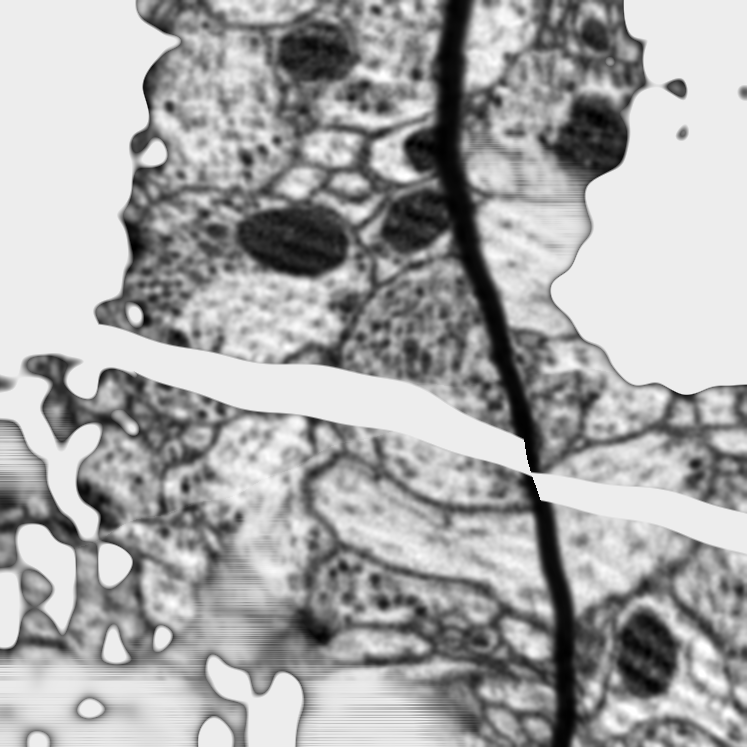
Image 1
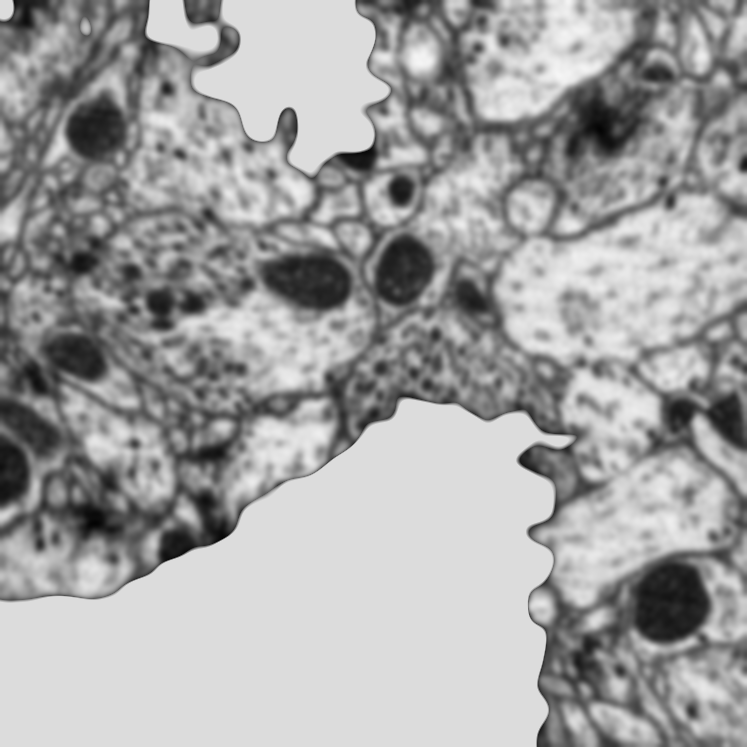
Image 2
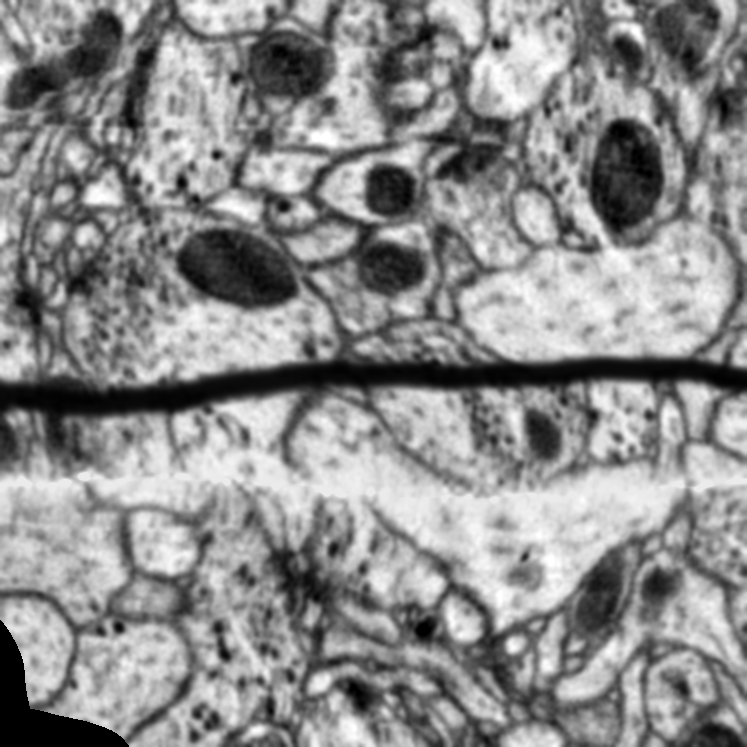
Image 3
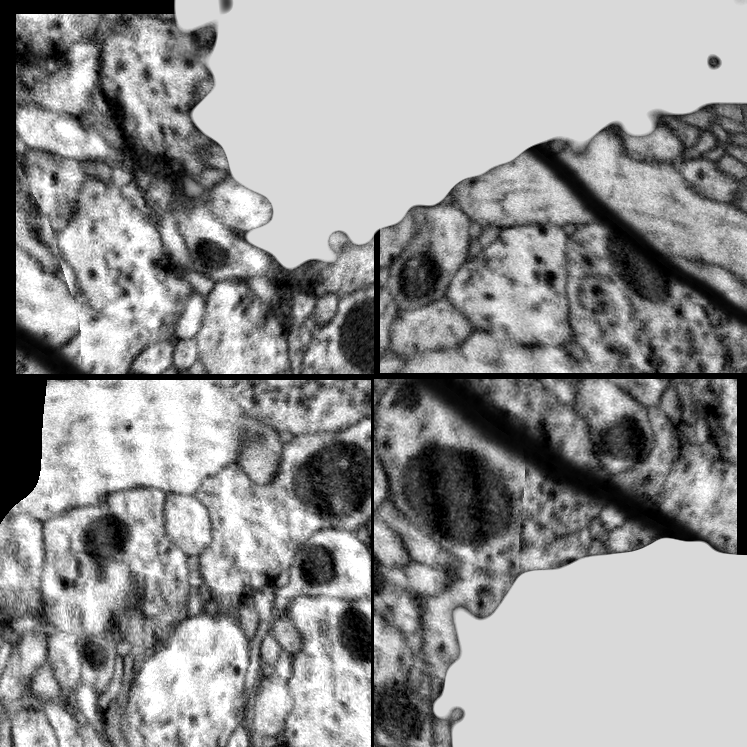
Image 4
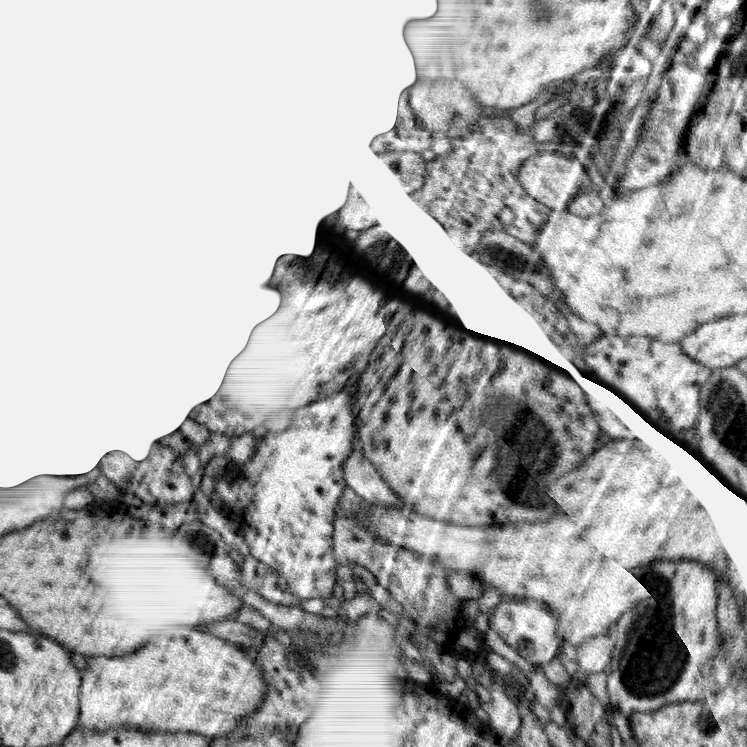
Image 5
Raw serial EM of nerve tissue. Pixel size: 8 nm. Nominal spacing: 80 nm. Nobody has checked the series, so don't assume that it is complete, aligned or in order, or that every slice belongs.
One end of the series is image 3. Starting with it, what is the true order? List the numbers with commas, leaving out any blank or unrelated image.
3, 1, 4, 2, 5

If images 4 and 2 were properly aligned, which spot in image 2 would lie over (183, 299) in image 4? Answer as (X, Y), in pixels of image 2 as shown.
(195, 494)

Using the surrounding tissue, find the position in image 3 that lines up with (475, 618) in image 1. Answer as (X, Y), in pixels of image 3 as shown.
(434, 600)

